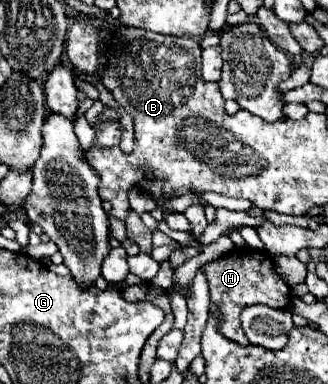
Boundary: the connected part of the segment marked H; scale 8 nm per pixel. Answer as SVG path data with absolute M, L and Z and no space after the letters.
M233 251L225 257L219 257L215 261L205 263L203 273L207 273L209 293L211 293L211 311L217 311L221 315L219 331L239 345L249 345L249 339L245 337L239 321L239 313L255 303L263 303L273 309L287 309L291 303L291 289L289 285L275 273L273 257L267 251L261 251L261 259L253 257L245 251Z

